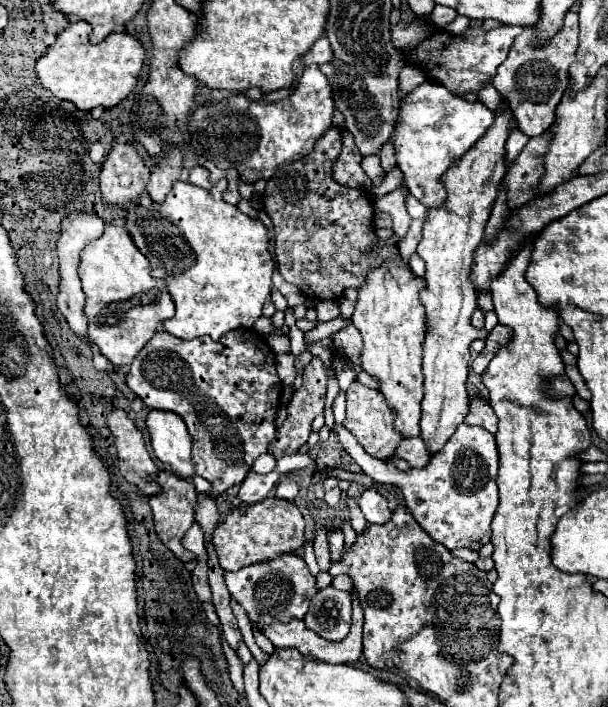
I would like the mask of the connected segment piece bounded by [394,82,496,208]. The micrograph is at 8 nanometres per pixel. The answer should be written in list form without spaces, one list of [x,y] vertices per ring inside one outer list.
[[[424,82],[414,88],[406,100],[400,102],[400,116],[394,130],[398,168],[404,172],[404,184],[410,184],[408,190],[412,196],[426,208],[442,208],[446,204],[442,174],[488,132],[494,118],[496,114],[482,102],[454,98],[444,86]]]

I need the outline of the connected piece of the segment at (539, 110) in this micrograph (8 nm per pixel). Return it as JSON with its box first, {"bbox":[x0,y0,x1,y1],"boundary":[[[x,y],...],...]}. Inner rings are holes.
{"bbox":[494,10,578,136],"boundary":[[[568,10],[564,16],[562,28],[544,44],[536,44],[536,28],[528,26],[522,30],[522,34],[514,40],[514,46],[510,48],[508,58],[498,66],[498,72],[494,74],[494,88],[508,100],[516,120],[518,130],[522,130],[526,136],[540,136],[550,128],[554,122],[554,110],[562,98],[562,94],[568,88],[568,68],[576,60],[576,48],[578,48],[578,14]]]}

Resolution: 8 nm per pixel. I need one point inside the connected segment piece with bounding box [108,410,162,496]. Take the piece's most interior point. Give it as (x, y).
(136, 465)

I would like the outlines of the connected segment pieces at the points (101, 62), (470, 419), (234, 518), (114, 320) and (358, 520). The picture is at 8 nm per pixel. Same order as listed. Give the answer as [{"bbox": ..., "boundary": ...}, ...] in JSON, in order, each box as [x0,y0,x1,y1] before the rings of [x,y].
[{"bbox":[36,20,146,110],"boundary":[[[78,20],[70,24],[62,34],[58,34],[56,44],[52,44],[48,52],[36,62],[36,72],[46,90],[50,90],[56,98],[76,104],[80,110],[92,110],[96,106],[112,108],[120,104],[138,84],[146,60],[146,48],[136,36],[128,32],[110,34],[96,46],[90,44],[88,34],[88,22]]]},{"bbox":[464,394,496,432],"boundary":[[[472,394],[468,402],[468,414],[464,418],[466,424],[470,426],[482,426],[488,432],[496,432],[496,414],[488,406],[488,400],[484,400],[480,394]]]},{"bbox":[214,498,304,570],"boundary":[[[264,498],[258,504],[232,508],[222,524],[214,530],[214,548],[224,570],[240,570],[248,564],[294,552],[304,544],[304,518],[294,502],[280,498]]]},{"bbox":[78,226,174,366],"boundary":[[[106,226],[102,238],[90,242],[82,252],[82,264],[78,268],[82,290],[86,292],[86,316],[88,316],[88,334],[90,342],[100,348],[100,352],[116,366],[130,366],[134,356],[154,338],[154,334],[162,328],[162,322],[174,316],[174,300],[170,292],[166,292],[166,282],[152,276],[150,262],[146,256],[134,248],[134,240],[130,232],[120,226]]]},{"bbox":[346,498,366,532],"boundary":[[[346,498],[346,504],[348,504],[348,520],[350,520],[350,524],[352,524],[352,528],[356,530],[356,532],[362,532],[364,528],[366,528],[366,518],[364,518],[364,514],[362,514],[362,510],[358,508],[358,504],[356,504],[356,500],[354,498]]]}]

